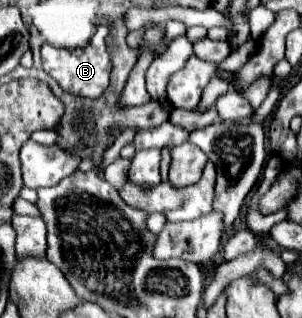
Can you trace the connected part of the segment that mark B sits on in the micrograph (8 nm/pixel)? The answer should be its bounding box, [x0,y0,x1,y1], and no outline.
[42,26,112,98]

